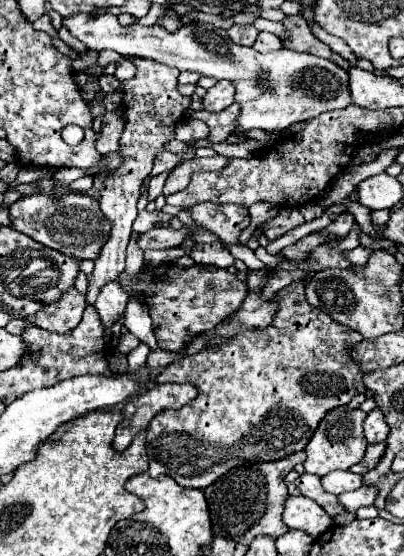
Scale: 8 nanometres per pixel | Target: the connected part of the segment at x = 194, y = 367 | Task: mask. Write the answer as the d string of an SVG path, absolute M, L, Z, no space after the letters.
M301 280L279 290L275 304L279 304L279 308L273 324L267 328L239 330L215 350L205 348L193 356L175 360L159 374L157 382L189 382L199 394L189 406L163 410L151 420L147 428L149 476L165 474L185 488L203 490L239 464L287 458L305 448L317 424L331 408L349 404L355 394L365 392L361 380L363 370L349 356L349 348L363 340L361 334L347 330L325 312L319 312L319 308L309 306Z

